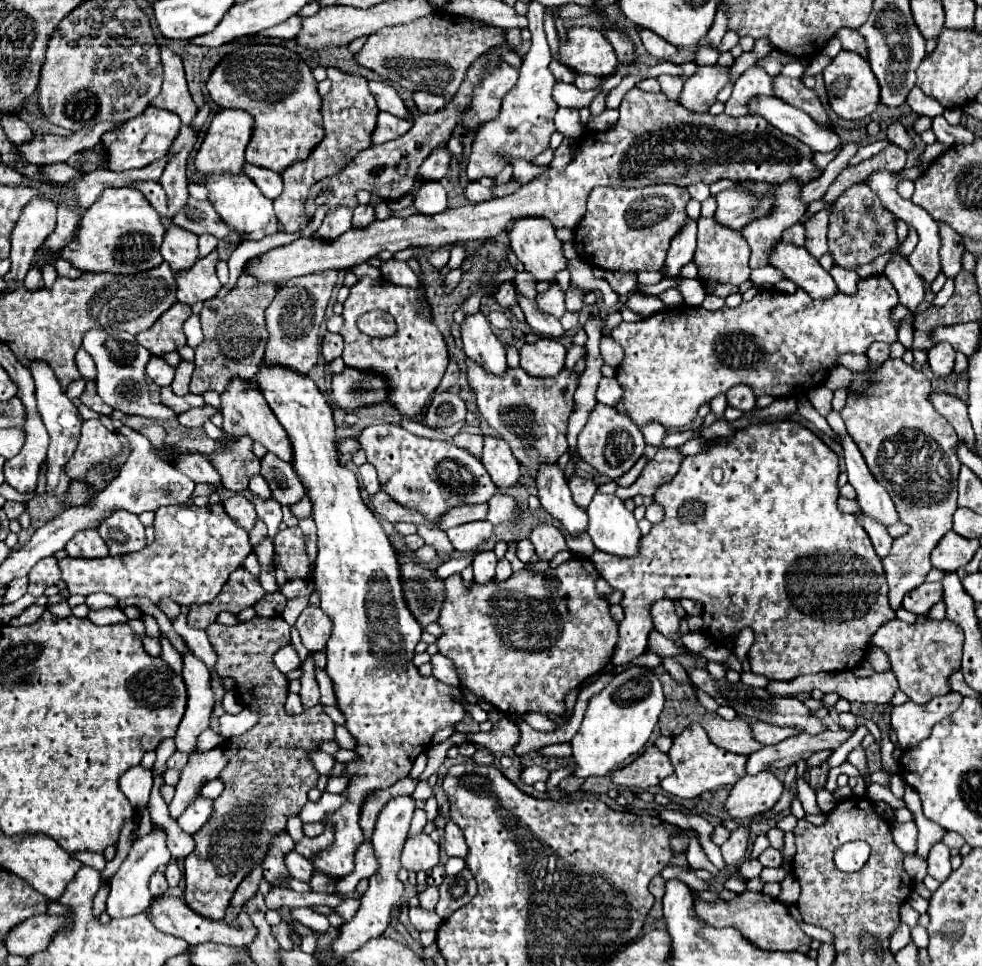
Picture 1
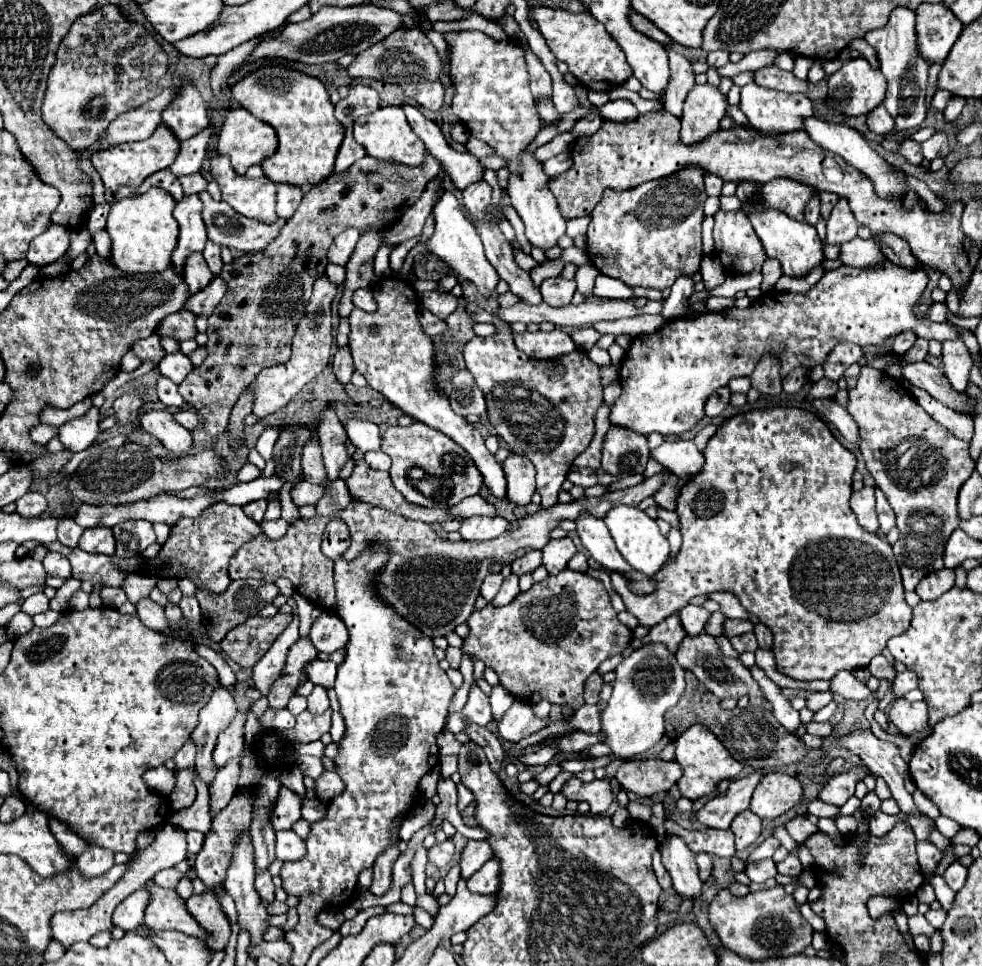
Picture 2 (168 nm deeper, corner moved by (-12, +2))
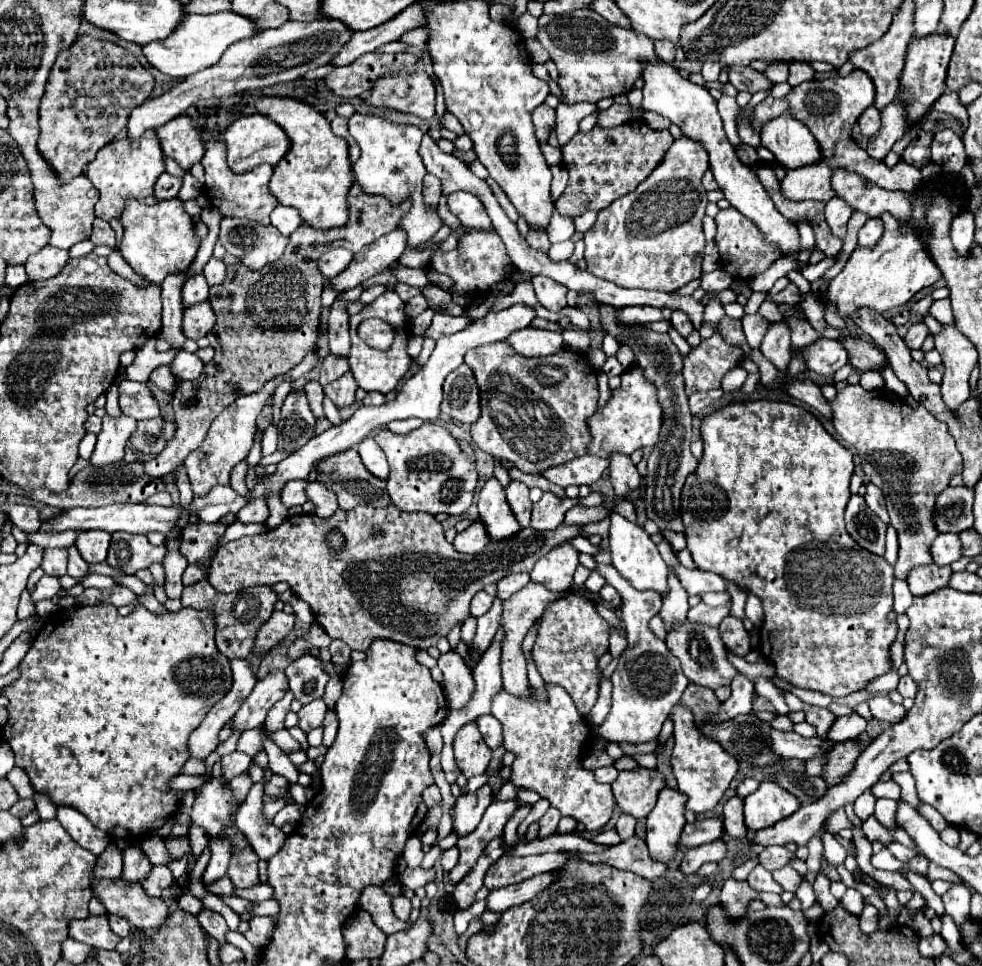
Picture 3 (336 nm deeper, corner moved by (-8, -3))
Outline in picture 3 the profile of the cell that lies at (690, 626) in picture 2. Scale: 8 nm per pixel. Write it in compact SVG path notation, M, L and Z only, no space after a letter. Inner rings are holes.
M699 603L699 605L695 605L695 607L689 609L687 619L689 619L691 623L703 623L703 625L717 627L717 625L721 623L721 619L727 617L729 607L731 607L731 603L727 603L727 605L723 605L723 607L709 607L709 605L705 605L705 603Z

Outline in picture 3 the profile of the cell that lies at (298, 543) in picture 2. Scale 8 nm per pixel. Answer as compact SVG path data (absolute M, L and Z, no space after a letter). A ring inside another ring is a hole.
M361 505L351 511L339 509L329 519L301 513L289 515L277 529L251 537L241 537L223 545L213 559L209 583L219 593L231 593L253 585L275 585L279 581L285 581L299 599L309 603L315 621L327 631L327 635L345 641L355 651L365 651L373 637L385 637L417 649L429 649L437 645L439 639L447 637L447 633L457 623L469 617L469 601L477 591L481 591L489 583L497 583L509 573L531 571L539 557L549 553L555 545L581 535L581 531L581 525L567 523L561 523L553 531L541 533L531 527L523 527L517 535L493 541L481 553L471 555L461 553L451 543L447 543L441 523L429 513L405 513L399 511L395 505L391 505L389 509L373 509L369 505ZM333 527L339 529L347 541L339 555L329 553L325 545L325 533ZM421 613L435 615L437 621L421 621Z

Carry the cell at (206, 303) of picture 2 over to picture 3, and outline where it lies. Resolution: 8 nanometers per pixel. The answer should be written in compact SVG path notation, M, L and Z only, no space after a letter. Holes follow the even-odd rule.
M201 301L197 305L185 307L183 311L183 335L187 339L199 339L207 335L215 325L215 313L209 301Z

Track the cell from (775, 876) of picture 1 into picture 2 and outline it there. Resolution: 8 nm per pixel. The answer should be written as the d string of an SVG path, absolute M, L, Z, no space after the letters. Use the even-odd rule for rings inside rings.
M789 854L785 860L777 862L777 872L779 874L789 874L789 876L797 876L801 872L801 862L797 856Z

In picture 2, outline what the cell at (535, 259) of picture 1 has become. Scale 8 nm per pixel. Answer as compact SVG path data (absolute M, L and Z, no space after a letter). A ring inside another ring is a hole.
M479 30L445 32L443 36L451 52L451 80L455 86L451 108L455 116L469 128L473 138L483 140L507 162L509 184L505 190L525 224L527 240L543 250L555 246L565 234L565 218L549 190L551 178L545 174L543 164L533 158L533 152L527 152L527 146L541 130L541 118L529 90L529 72L521 44L513 44L513 40L497 42Z

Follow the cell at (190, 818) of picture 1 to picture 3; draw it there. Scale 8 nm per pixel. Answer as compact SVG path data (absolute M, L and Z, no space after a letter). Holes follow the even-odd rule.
M235 751L235 753L227 755L227 757L223 757L221 759L221 775L223 775L223 779L229 783L237 775L245 773L245 769L249 767L249 763L251 763L251 757L245 755L245 753L241 753L241 751Z

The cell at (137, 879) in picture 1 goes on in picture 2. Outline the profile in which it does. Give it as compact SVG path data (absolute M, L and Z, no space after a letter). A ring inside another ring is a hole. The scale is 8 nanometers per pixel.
M145 888L133 892L127 896L113 912L113 924L119 926L121 930L135 930L137 926L143 924L143 912L149 902L149 894Z

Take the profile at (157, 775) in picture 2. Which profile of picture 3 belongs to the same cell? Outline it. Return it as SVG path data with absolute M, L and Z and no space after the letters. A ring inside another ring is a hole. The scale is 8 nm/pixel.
M177 775L169 779L169 789L171 791L187 791L187 789L197 789L197 785L203 785L205 781L193 775Z

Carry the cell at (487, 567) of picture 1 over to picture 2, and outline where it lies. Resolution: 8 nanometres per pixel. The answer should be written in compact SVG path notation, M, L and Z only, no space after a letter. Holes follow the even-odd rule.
M489 574L489 576L485 578L485 582L481 584L481 596L483 596L487 602L491 602L491 600L497 596L497 592L499 592L501 582L503 582L503 576L501 576L501 574Z

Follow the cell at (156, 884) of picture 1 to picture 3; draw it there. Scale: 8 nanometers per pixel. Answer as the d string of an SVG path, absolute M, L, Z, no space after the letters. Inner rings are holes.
M155 867L153 873L149 873L149 877L145 877L145 881L141 881L141 885L149 895L161 897L163 891L173 885L173 873L169 867Z

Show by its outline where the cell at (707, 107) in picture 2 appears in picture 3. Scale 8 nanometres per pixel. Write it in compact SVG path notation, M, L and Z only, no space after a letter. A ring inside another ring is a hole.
M679 137L673 141L661 165L629 195L613 201L609 209L597 215L595 225L585 233L585 261L587 271L605 281L613 281L619 287L639 287L671 293L693 279L701 277L701 257L705 247L705 237L701 221L705 217L707 191L701 185L703 173L709 169L707 151L699 141L689 137Z

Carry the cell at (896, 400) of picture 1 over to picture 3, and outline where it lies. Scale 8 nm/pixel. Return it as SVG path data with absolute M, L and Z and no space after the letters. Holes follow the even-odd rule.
M859 383L857 385L847 385L843 391L837 393L837 397L831 401L833 407L833 425L835 431L841 435L845 443L855 447L857 455L861 457L865 477L877 485L887 501L887 511L891 517L891 525L897 529L899 535L899 557L897 563L893 565L895 579L907 579L909 571L919 565L931 565L931 543L939 535L935 527L935 501L937 495L949 487L949 481L953 475L961 473L963 469L963 459L961 453L955 447L953 437L947 431L947 425L937 421L925 407L911 407L905 399L901 399L897 393L889 389L873 389L867 391Z

